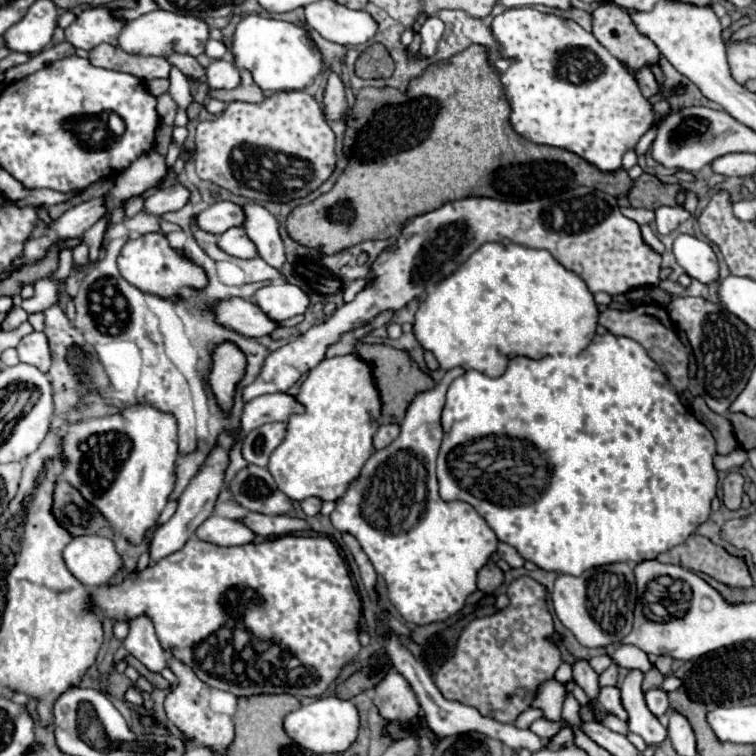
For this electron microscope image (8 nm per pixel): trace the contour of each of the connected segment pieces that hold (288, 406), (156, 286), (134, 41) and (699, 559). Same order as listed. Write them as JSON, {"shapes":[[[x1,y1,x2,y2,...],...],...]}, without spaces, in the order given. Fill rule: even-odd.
{"shapes":[[[271,393,271,395,261,395,245,405,243,419,241,419,241,433,249,433,265,423,273,421,289,421,291,415,303,413,305,405,299,403,293,395,289,393]],[[145,233,129,239,119,253,119,271,139,291,161,299,177,297,183,287,205,289,209,283,205,269,193,259,181,255,177,249,173,249,163,233]],[[163,9,145,13,139,19,129,21,119,35,119,47,123,51,131,55,157,55,165,59,173,53,199,57,205,53,207,41,209,41,209,25,203,19,191,17,191,15,177,15,177,13,163,11]],[[691,535,683,545,677,545,675,549,661,553,659,561,667,563,669,553,671,563,683,565,697,573,705,573,723,585,739,589,753,587,753,579,749,575,745,559,727,553,721,545,715,545,709,539,695,539,695,535]]]}

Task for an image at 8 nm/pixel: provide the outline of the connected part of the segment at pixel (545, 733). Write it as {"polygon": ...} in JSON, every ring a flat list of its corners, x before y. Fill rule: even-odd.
{"polygon":[[537,719,537,721,533,721,533,725,529,729,533,733,537,733,543,741,547,741,549,737,553,737,559,731,559,723,549,723,547,719]]}

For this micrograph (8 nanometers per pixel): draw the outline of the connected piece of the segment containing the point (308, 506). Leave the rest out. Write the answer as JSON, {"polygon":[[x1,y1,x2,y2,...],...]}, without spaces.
{"polygon":[[307,497,301,501,301,509,305,511,305,515,317,515,321,511,323,501,319,497]]}

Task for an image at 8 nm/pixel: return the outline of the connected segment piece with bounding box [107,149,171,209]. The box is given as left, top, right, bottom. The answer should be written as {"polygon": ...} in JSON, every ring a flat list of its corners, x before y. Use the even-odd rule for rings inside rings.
{"polygon":[[155,149,141,155,141,159,133,161,125,171,119,173,115,187,107,195,109,209,113,209,119,201,123,201,127,197,141,195,143,191,155,187,157,183,161,183,167,177,169,171,171,169,165,163,165,155,157,153]]}

